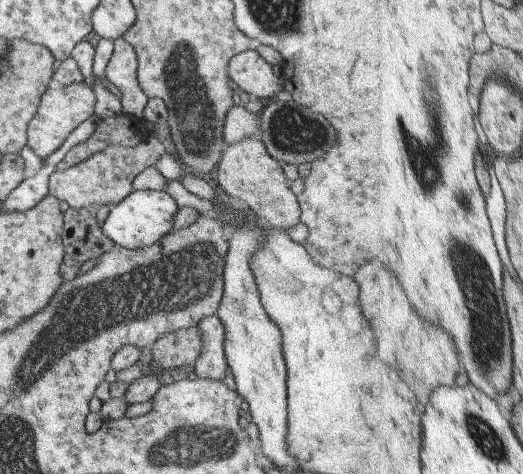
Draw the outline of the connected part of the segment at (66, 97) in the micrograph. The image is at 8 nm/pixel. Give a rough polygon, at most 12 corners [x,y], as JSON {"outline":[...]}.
{"outline":[[83,82],[53,84],[28,124],[26,144],[46,159],[94,114]]}

